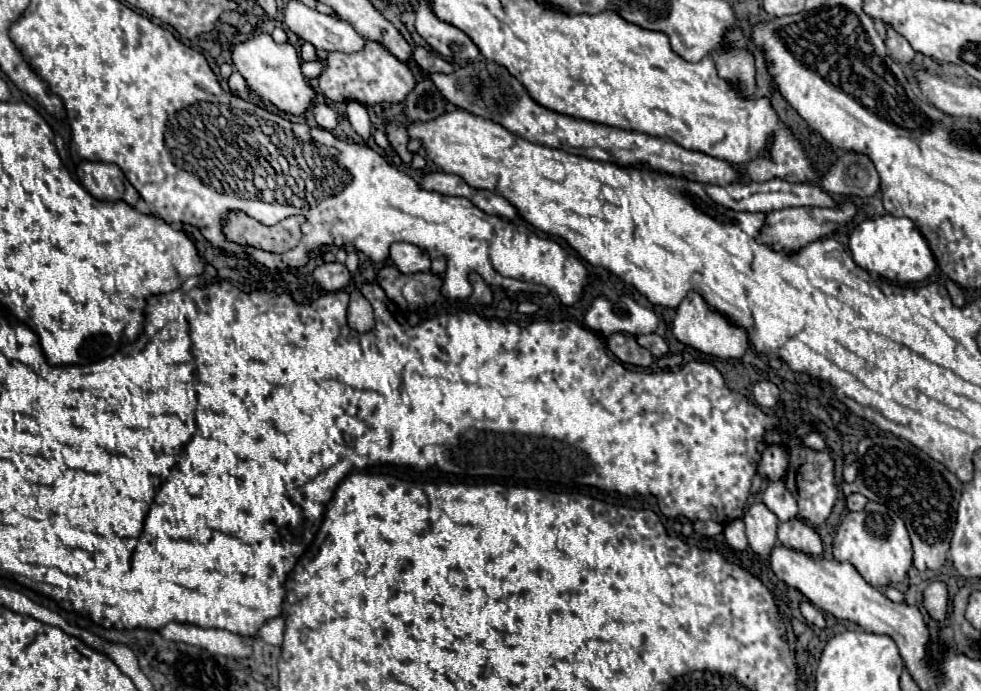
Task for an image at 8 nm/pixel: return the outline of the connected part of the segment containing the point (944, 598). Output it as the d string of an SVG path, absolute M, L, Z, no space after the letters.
M931 582L923 592L923 606L933 622L945 622L947 618L947 604L949 604L949 592L945 582Z

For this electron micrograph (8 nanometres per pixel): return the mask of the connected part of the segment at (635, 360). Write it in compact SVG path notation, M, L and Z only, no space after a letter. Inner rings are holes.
M615 334L607 340L609 350L623 362L639 368L649 368L653 358L647 348L641 348L631 334Z

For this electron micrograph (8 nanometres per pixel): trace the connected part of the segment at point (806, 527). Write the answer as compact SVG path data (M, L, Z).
M801 518L781 522L779 530L777 530L777 538L781 544L795 548L795 550L803 550L811 556L819 556L823 550L819 534L813 530L811 524L807 524Z

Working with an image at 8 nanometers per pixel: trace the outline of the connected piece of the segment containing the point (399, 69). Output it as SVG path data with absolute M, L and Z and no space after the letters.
M365 42L365 48L353 54L331 52L327 56L327 70L319 76L319 88L325 98L333 102L359 102L365 108L375 104L399 104L415 86L415 74L411 68L395 58L383 44Z

